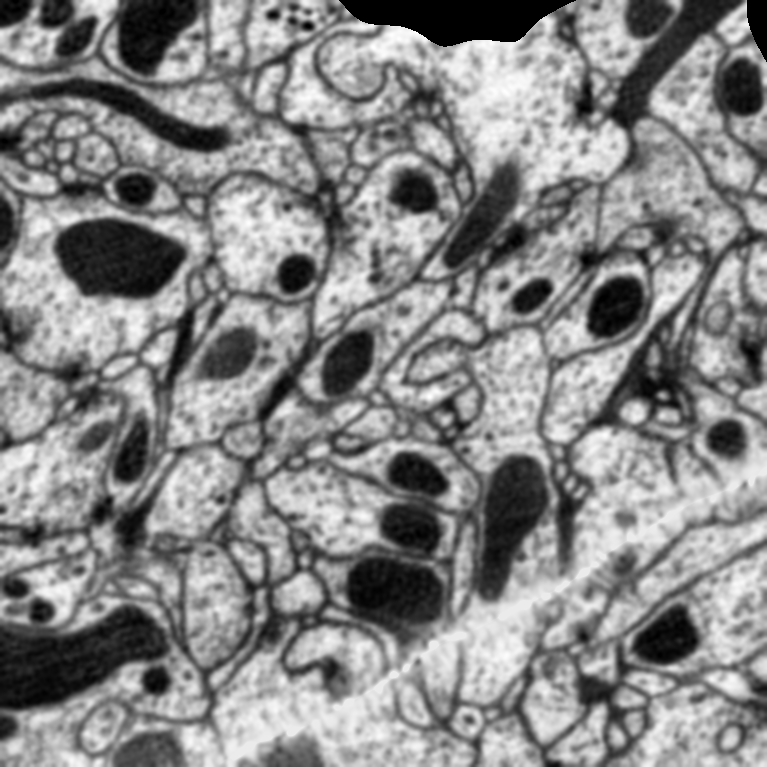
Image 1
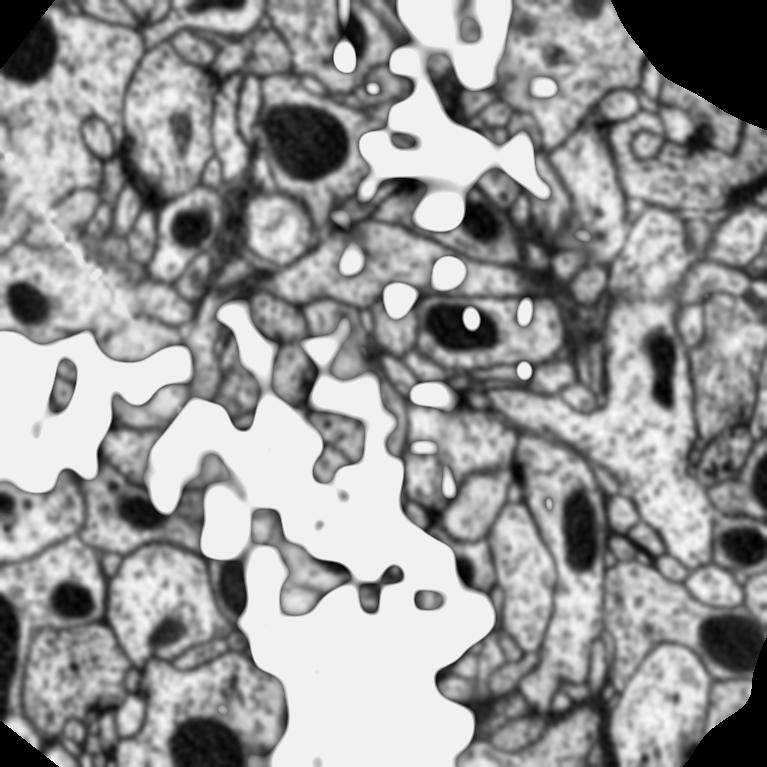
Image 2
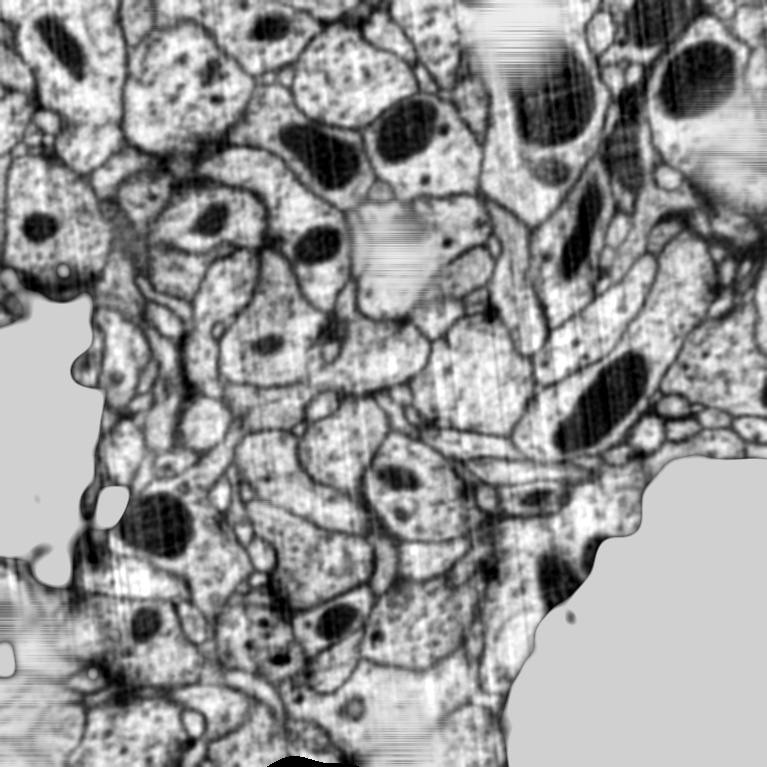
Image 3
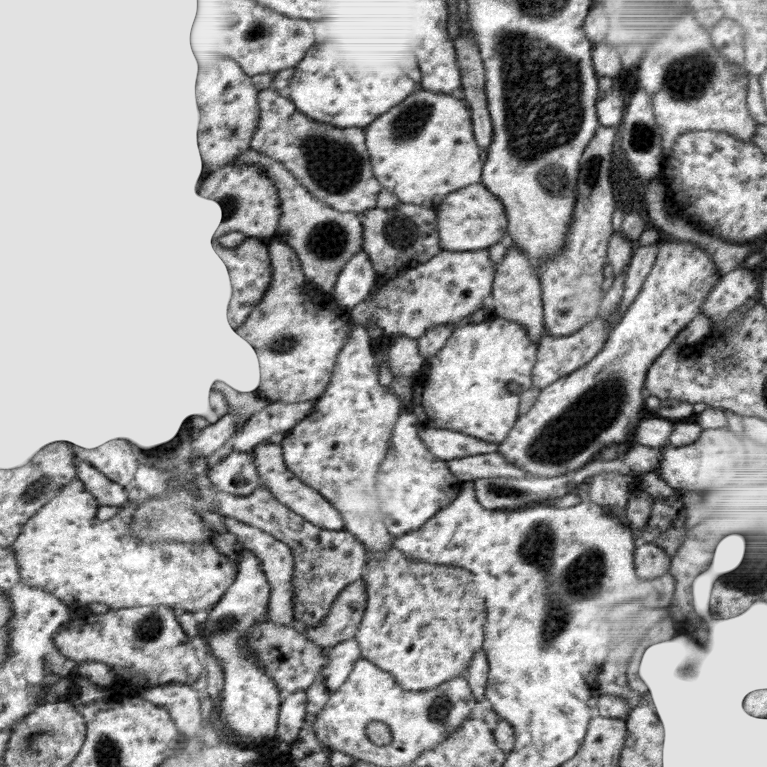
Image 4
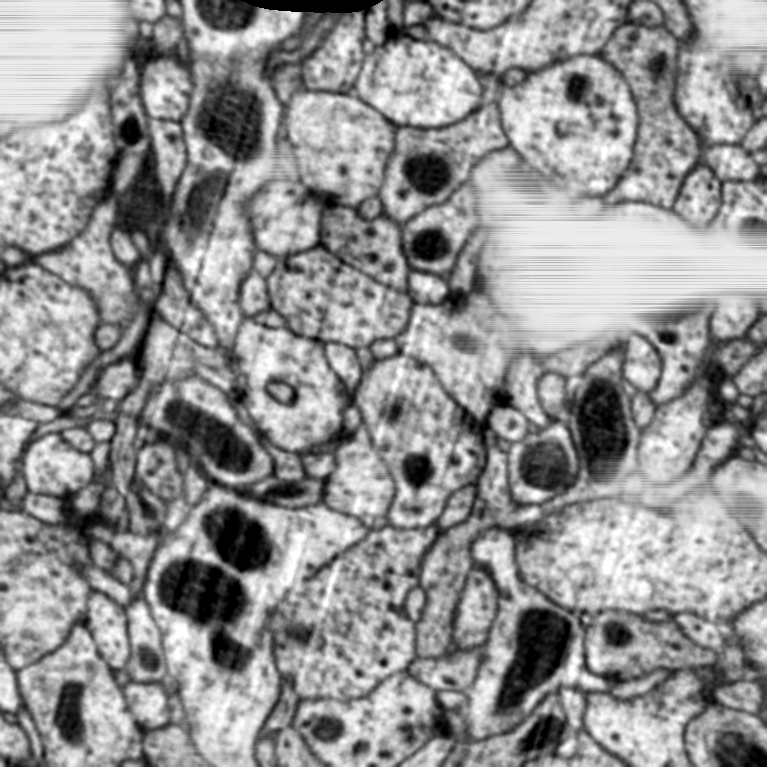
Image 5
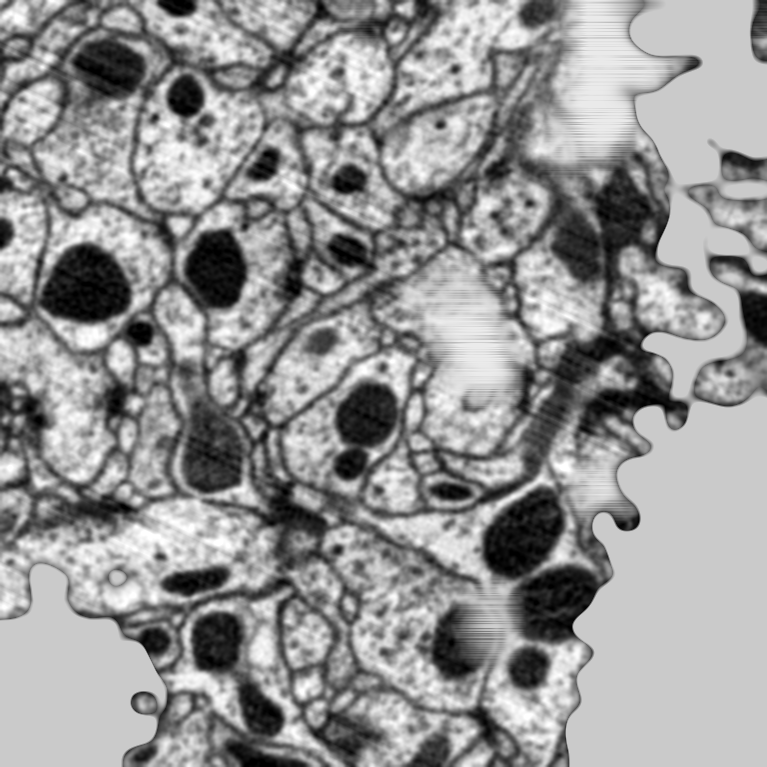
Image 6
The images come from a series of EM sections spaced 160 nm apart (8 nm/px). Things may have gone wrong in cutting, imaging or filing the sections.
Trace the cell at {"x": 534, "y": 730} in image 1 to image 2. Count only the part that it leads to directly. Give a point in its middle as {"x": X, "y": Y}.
{"x": 643, "y": 437}

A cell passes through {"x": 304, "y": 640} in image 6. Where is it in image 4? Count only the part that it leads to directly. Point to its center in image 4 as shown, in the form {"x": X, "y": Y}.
{"x": 277, "y": 561}

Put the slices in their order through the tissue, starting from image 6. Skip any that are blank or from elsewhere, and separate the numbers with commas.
6, 5, 4, 3, 2, 1

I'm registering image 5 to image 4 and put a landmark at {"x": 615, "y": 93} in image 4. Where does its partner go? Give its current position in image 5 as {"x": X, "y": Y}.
{"x": 151, "y": 93}

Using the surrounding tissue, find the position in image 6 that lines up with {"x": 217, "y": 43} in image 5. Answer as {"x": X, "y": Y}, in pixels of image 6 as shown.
{"x": 549, "y": 43}

